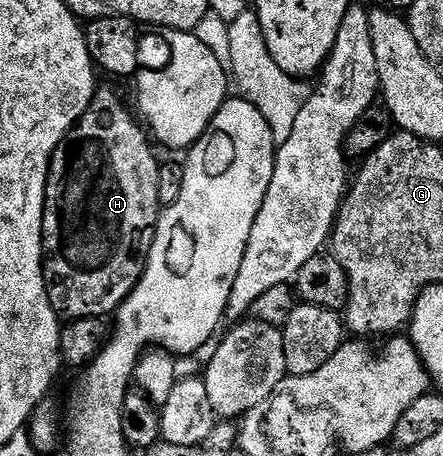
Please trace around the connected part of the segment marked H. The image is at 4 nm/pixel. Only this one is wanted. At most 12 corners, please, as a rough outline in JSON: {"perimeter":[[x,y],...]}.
{"perimeter":[[98,89],[53,153],[45,287],[116,315],[153,247],[162,163]]}

